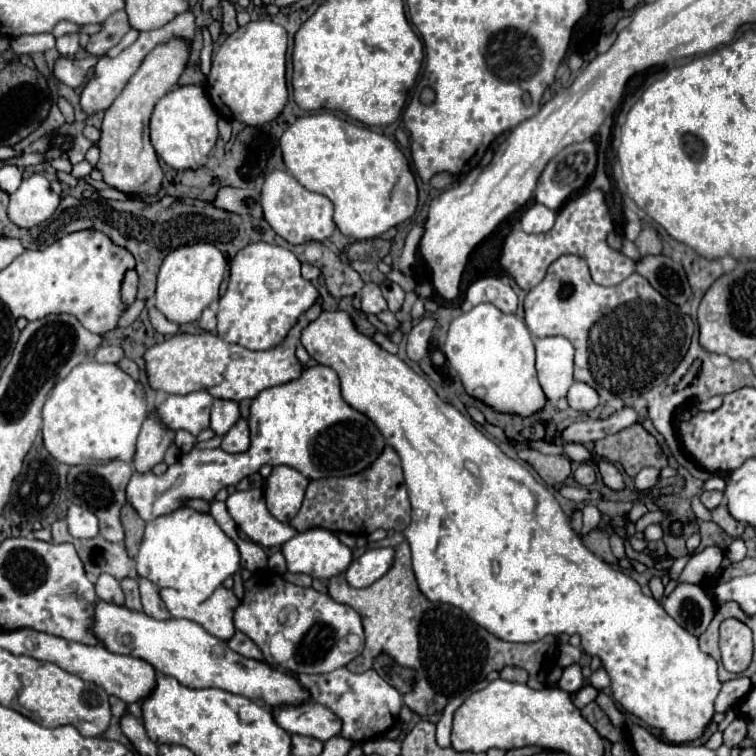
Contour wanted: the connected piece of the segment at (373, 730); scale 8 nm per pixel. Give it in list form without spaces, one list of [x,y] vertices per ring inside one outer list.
[[[342,667],[342,669],[330,671],[326,675],[296,675],[296,677],[310,691],[310,695],[316,703],[326,705],[344,721],[340,737],[346,737],[352,741],[378,739],[400,719],[398,717],[400,693],[394,687],[390,687],[374,671],[364,671],[358,675],[358,673],[350,673],[346,667]]]

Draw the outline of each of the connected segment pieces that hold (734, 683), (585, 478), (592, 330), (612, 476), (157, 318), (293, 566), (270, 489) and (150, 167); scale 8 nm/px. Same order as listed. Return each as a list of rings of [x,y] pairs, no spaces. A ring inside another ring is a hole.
[[[738,677],[738,679],[722,683],[722,691],[716,699],[716,711],[722,713],[728,707],[740,703],[740,699],[744,699],[744,695],[748,695],[750,689],[752,689],[752,681],[748,677]]]
[[[582,463],[576,471],[574,471],[574,481],[582,487],[590,487],[592,483],[596,483],[596,471],[592,465]]]
[[[564,255],[550,265],[544,281],[528,291],[524,299],[524,313],[526,325],[530,327],[532,335],[560,335],[574,345],[574,379],[594,387],[602,401],[610,401],[614,397],[626,399],[632,395],[644,395],[652,387],[666,381],[684,359],[694,331],[692,319],[680,313],[676,303],[668,303],[668,299],[664,299],[642,275],[632,273],[616,287],[602,287],[590,279],[586,261],[576,255]],[[566,287],[570,289],[570,295],[562,297],[562,291]]]
[[[599,461],[597,464],[598,470],[603,473],[602,481],[607,487],[614,490],[623,489],[625,486],[623,475],[616,469],[616,467],[608,461]]]
[[[150,307],[150,309],[148,309],[148,315],[150,315],[150,321],[152,321],[152,325],[154,325],[154,329],[156,329],[158,333],[174,335],[174,333],[178,331],[178,325],[172,323],[172,321],[168,321],[156,307]]]
[[[328,529],[298,533],[282,545],[290,573],[306,573],[314,579],[330,579],[348,569],[352,551]]]
[[[284,465],[274,467],[264,485],[268,511],[278,521],[290,523],[302,505],[306,487],[308,487],[308,479],[300,475],[296,469]]]
[[[172,37],[166,43],[158,43],[140,63],[136,73],[130,77],[122,93],[108,107],[102,121],[102,137],[98,141],[100,159],[98,169],[104,171],[104,181],[124,193],[156,193],[162,181],[162,167],[158,155],[150,143],[150,115],[160,97],[178,85],[182,71],[190,59],[192,41],[186,37]]]

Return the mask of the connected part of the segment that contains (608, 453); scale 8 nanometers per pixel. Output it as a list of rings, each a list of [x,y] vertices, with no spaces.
[[[638,423],[612,437],[596,441],[596,455],[622,463],[630,477],[636,477],[638,471],[650,463],[662,463],[662,467],[668,465],[656,439]]]

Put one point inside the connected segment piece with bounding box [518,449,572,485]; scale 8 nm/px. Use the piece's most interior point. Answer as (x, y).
(553, 469)

